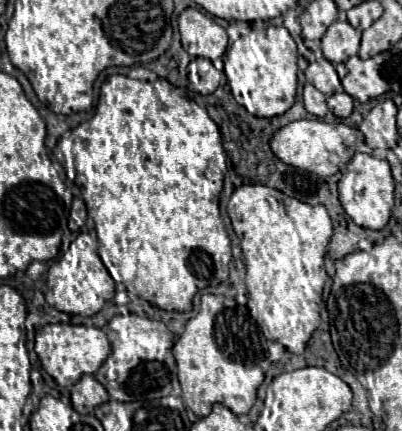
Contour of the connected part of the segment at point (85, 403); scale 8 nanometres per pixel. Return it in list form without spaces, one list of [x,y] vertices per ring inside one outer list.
[[[93,375],[81,377],[71,389],[71,405],[77,413],[93,413],[93,409],[105,401],[109,401],[109,395]]]

